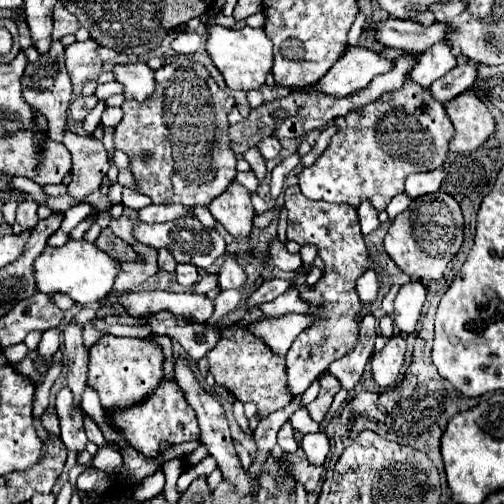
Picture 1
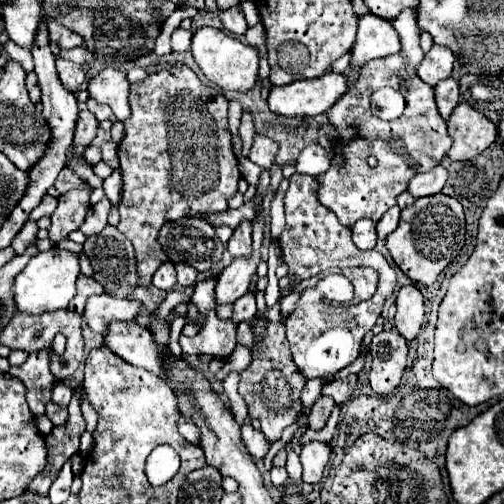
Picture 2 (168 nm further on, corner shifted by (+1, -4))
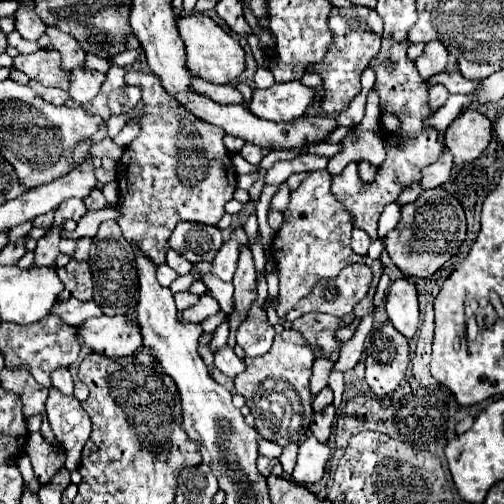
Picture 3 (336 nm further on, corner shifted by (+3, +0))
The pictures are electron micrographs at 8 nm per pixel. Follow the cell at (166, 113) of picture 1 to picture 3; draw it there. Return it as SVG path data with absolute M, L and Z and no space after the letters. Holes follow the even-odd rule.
M128 70L126 84L142 88L144 116L138 118L138 124L142 126L140 136L126 146L116 168L120 186L118 208L122 212L118 226L122 228L124 238L128 238L130 244L142 250L154 264L164 264L164 256L170 248L168 238L172 236L178 222L190 220L208 226L218 224L218 220L224 216L224 204L232 200L232 194L236 190L236 170L222 142L224 132L220 132L220 128L212 128L210 124L200 124L200 120L196 120L190 112L184 112L184 108L180 108L180 104L176 104L176 100L172 100L172 96L164 92L164 86L156 76ZM182 118L188 118L190 124L182 126Z

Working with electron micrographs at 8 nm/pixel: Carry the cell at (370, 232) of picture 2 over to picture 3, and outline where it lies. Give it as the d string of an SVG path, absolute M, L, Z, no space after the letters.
M354 228L354 232L352 232L352 250L354 250L354 254L366 256L368 246L370 246L370 238L368 238L368 234L362 232L362 230L358 230L358 228Z

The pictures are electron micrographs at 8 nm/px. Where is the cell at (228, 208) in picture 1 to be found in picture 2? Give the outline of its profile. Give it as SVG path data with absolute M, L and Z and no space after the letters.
M244 220L232 234L232 238L228 240L228 252L232 254L232 258L238 256L248 256L252 252L252 222Z

